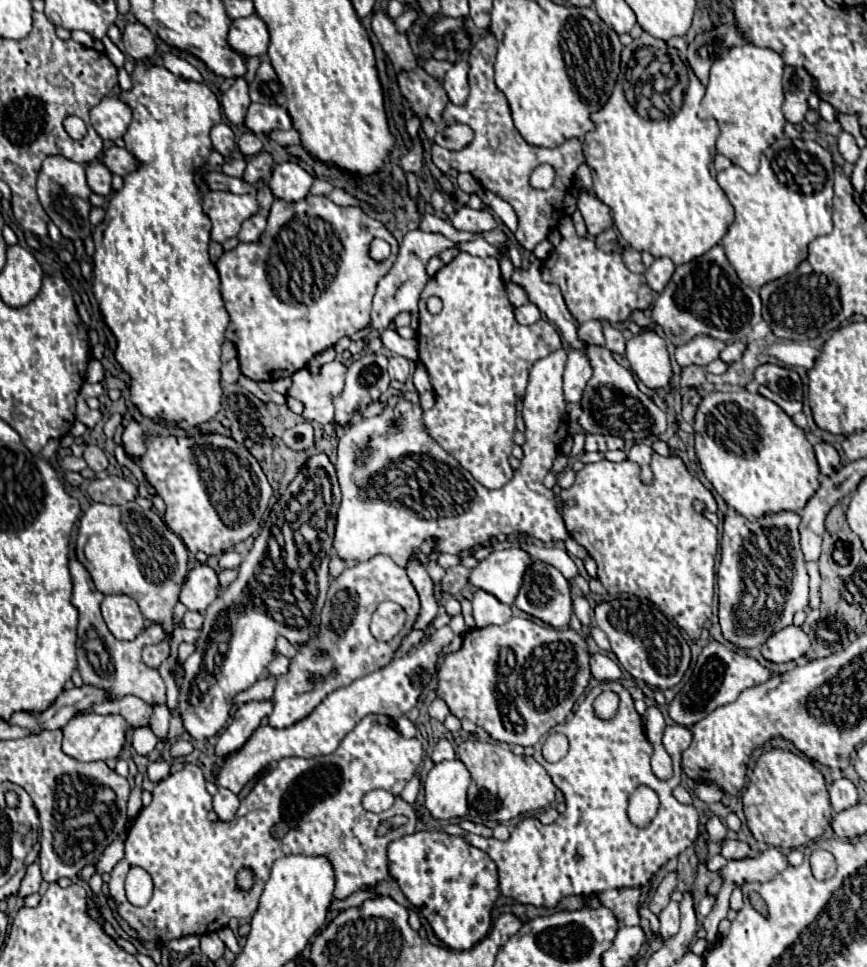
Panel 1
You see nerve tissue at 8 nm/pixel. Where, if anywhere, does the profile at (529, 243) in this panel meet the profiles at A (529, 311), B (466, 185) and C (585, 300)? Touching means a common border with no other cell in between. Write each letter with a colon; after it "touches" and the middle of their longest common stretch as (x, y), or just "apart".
A: apart
B: touches (472, 175)
C: touches (559, 219)

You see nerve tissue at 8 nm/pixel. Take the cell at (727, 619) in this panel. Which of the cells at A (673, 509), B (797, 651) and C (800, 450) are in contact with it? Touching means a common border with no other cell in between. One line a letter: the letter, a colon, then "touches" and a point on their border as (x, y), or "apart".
A: touches (718, 548)
B: touches (774, 632)
C: touches (763, 515)

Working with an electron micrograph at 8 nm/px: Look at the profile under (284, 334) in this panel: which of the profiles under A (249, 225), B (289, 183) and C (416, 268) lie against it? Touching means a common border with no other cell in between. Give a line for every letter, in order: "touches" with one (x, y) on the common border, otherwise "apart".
A: touches (250, 242)
B: touches (293, 201)
C: touches (379, 281)

